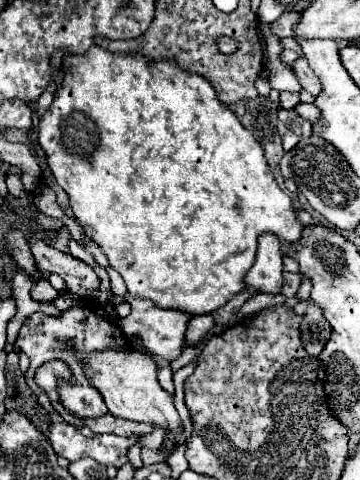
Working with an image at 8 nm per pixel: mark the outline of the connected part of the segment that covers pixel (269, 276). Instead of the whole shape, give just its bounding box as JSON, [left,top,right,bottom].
[245,234,283,294]

